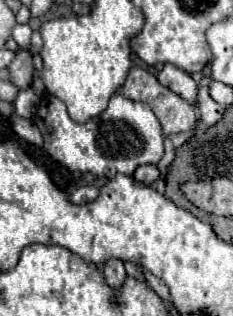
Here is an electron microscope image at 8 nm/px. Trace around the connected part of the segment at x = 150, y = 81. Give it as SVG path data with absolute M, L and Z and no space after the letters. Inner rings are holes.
M132 67L128 79L122 87L122 95L132 101L142 101L152 107L156 117L162 123L162 133L174 135L182 131L194 131L198 117L196 107L186 103L182 97L172 93L168 87L142 67Z

